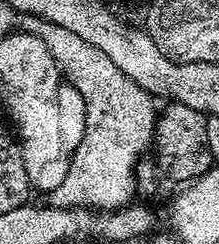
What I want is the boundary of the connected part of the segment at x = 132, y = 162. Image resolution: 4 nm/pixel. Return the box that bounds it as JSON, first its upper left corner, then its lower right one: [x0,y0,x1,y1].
[26,16,159,210]

